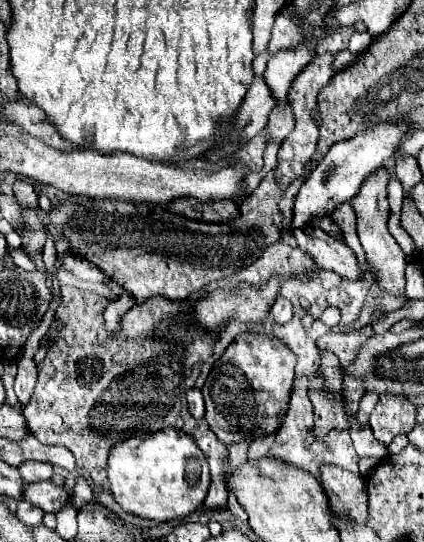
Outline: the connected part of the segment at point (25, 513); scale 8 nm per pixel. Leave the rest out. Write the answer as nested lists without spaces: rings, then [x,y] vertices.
[[[19,501],[19,505],[17,505],[17,517],[23,521],[23,523],[27,523],[27,525],[39,525],[41,521],[43,521],[43,511],[41,511],[41,507],[35,507],[33,503],[29,503],[29,501]]]

